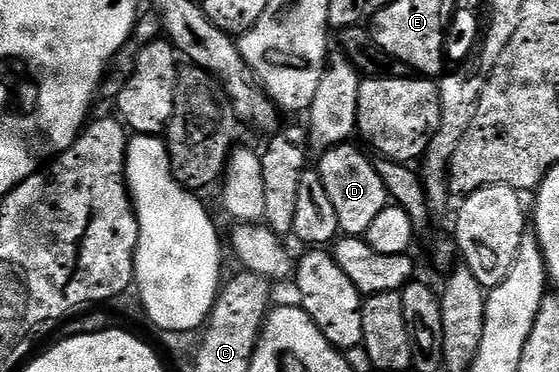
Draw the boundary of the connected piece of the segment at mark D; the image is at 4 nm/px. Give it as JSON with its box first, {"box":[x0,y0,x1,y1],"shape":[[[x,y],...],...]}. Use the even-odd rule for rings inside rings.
{"box":[317,142,389,237],"shape":[[[350,142],[340,143],[322,152],[318,156],[317,170],[321,185],[325,185],[325,193],[329,193],[333,213],[337,213],[340,232],[347,237],[363,237],[373,223],[373,217],[389,206],[389,196],[376,164],[371,164],[357,148],[351,146]]]}

